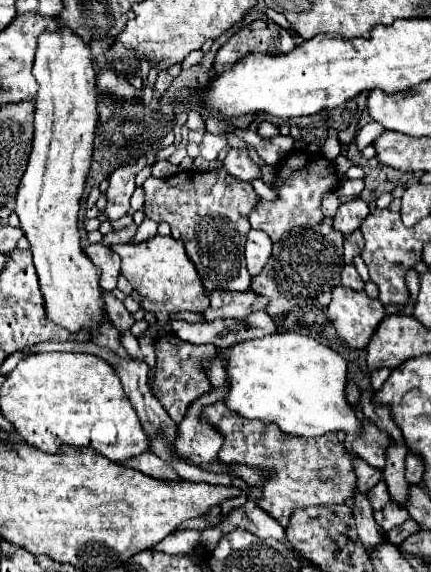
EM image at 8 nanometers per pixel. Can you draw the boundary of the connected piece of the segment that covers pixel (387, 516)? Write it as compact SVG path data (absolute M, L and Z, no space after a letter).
M390 501L386 507L384 507L384 513L382 511L376 511L374 513L374 519L380 527L384 527L386 531L390 531L392 527L398 527L402 525L406 519L410 519L408 511L404 505L396 505L394 501Z

